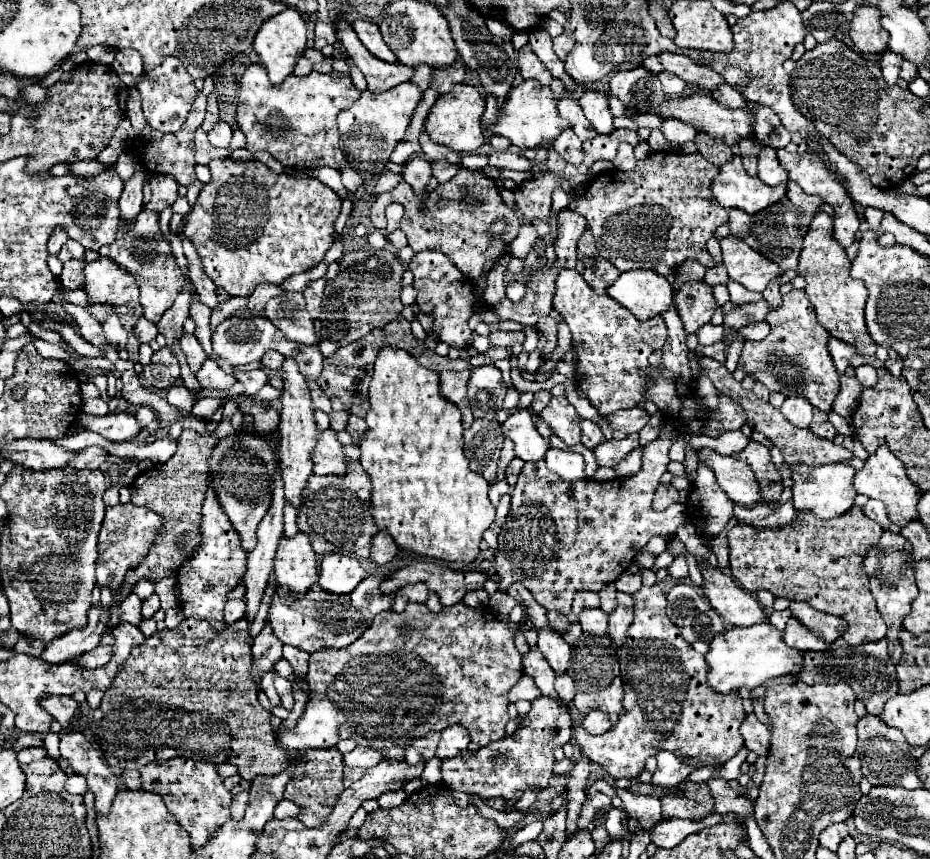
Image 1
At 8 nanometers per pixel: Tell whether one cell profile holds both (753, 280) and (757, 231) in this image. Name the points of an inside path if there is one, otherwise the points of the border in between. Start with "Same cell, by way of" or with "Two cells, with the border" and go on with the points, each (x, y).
Two cells, with the border (731, 235), (741, 238), (750, 248), (757, 250), (766, 258), (779, 264), (783, 272)

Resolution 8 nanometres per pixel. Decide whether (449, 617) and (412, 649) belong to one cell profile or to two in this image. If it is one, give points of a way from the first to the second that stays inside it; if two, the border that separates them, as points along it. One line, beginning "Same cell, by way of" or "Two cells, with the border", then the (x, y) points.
Same cell, by way of (410, 646)

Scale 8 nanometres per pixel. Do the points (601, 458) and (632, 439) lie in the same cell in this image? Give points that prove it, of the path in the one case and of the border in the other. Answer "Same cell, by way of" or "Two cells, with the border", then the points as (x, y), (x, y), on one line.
Same cell, by way of (617, 449)

